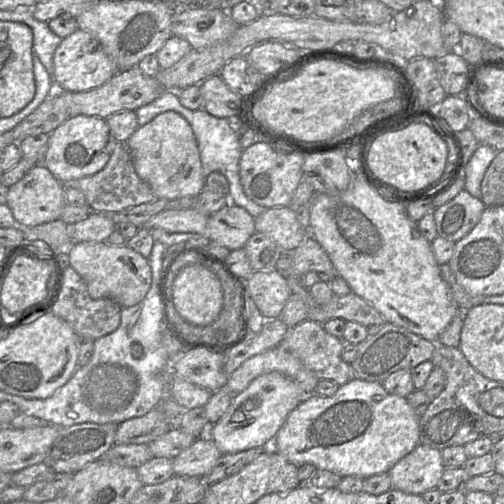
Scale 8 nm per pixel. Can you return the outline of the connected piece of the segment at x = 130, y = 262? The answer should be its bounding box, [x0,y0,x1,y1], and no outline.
[68,242,151,307]

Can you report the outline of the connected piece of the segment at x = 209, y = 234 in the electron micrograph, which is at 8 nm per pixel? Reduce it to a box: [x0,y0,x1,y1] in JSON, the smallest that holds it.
[205,203,255,251]

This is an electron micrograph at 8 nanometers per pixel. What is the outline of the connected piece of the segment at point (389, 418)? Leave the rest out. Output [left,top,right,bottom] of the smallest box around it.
[271,379,420,479]

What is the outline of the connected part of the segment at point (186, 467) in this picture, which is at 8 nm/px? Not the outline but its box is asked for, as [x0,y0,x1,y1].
[172,437,222,477]

